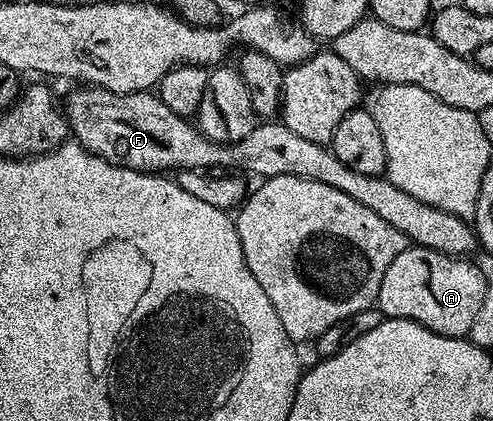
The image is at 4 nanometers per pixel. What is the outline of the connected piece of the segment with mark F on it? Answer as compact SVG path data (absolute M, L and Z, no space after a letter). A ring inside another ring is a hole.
M87 84L76 89L80 90L69 96L66 105L71 137L91 154L97 154L115 166L145 172L223 168L228 172L257 174L260 180L274 176L298 176L330 184L330 188L346 192L346 196L358 200L358 204L366 204L370 212L382 216L388 224L394 224L394 228L398 228L409 243L453 256L468 256L472 249L477 249L475 229L465 219L442 212L442 208L422 204L422 200L414 200L410 192L402 192L402 188L386 176L366 176L364 172L354 172L354 168L342 164L342 160L338 160L325 143L306 140L298 136L298 132L290 132L283 121L261 121L237 142L211 142L189 119L179 118L169 106L162 104L155 93L115 94L101 86Z

